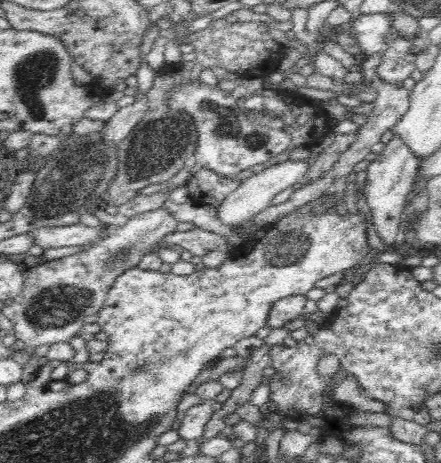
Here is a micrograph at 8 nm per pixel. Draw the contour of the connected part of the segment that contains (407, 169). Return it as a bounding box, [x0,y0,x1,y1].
[364,134,422,246]

